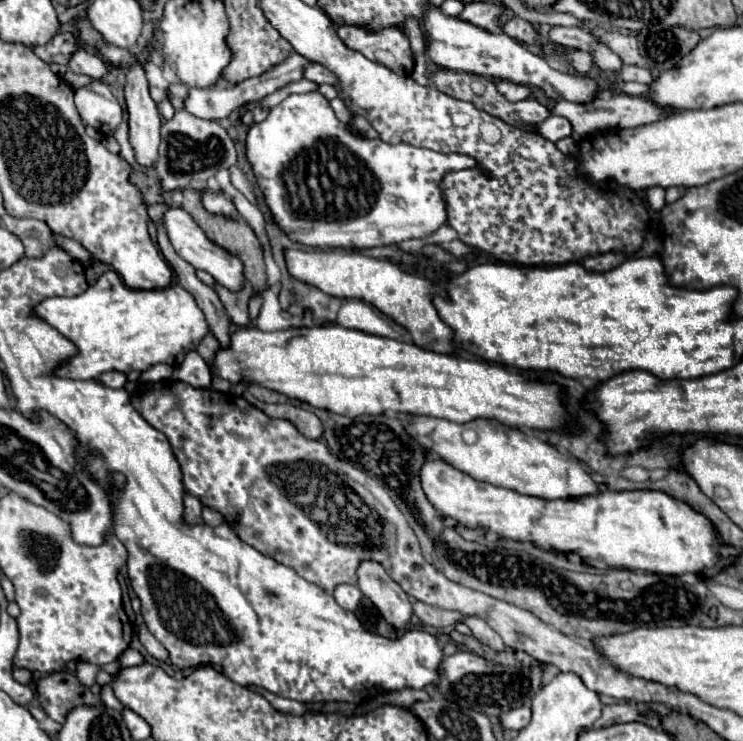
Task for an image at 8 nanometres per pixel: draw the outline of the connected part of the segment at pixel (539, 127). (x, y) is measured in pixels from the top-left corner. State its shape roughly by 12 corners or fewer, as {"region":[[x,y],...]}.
{"region":[[561,116],[533,124],[531,132],[551,142],[571,136],[571,124]]}

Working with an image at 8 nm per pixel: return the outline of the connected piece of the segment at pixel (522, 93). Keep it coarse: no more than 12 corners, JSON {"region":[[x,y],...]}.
{"region":[[499,80],[497,90],[507,100],[525,100],[531,86]]}

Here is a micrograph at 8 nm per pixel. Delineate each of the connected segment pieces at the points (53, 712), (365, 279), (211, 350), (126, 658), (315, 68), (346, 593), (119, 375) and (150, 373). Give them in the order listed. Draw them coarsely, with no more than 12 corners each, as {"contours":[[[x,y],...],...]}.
{"contours":[[[75,674],[37,680],[37,698],[63,724],[75,706],[103,706]],[[285,250],[289,272],[373,304],[425,350],[453,350],[441,292],[389,260]],[[207,334],[197,348],[203,360],[213,370],[215,354],[219,352],[217,340]],[[127,648],[121,654],[121,668],[137,666],[143,662],[143,656]],[[321,64],[305,68],[305,78],[317,84],[337,84],[339,78],[333,76]],[[341,584],[333,598],[341,608],[355,612],[363,594],[357,586]],[[105,372],[99,380],[109,388],[123,388],[127,374]],[[155,364],[145,370],[141,382],[169,380],[173,366]]]}

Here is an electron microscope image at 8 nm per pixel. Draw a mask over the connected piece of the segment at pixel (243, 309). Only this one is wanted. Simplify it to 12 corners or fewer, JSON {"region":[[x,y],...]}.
{"region":[[249,282],[241,292],[215,284],[215,292],[235,326],[251,324]]}

